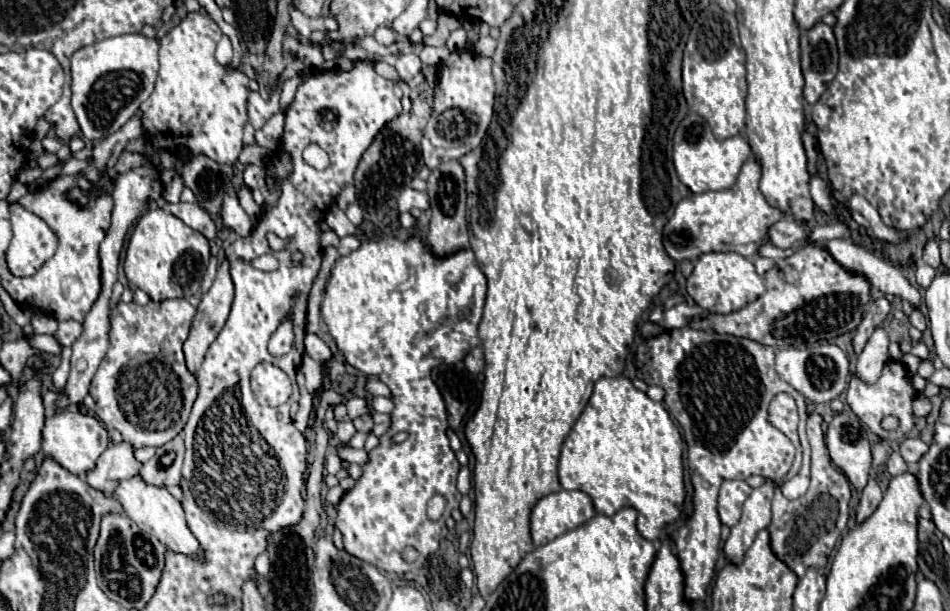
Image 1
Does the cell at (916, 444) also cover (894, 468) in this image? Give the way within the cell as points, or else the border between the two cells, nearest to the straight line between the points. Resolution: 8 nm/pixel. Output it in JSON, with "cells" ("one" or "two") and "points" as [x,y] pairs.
{"cells":"two","points":[[898,450],[899,453],[902,455],[904,462],[906,462],[906,464],[908,464],[908,466],[911,469]]}

